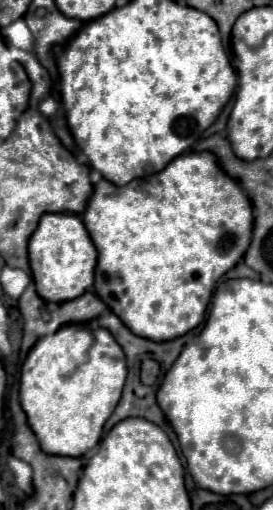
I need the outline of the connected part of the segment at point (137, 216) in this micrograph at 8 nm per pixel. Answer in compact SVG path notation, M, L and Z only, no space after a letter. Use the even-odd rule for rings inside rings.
M211 152L181 154L161 172L127 186L101 180L81 218L99 254L95 294L131 332L153 342L175 340L203 322L217 280L243 258L253 230L253 212L247 194L219 168Z

